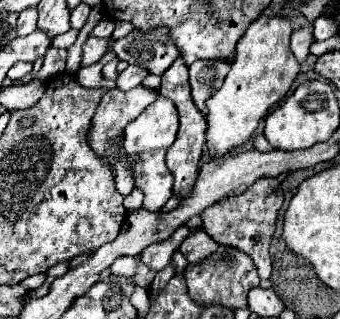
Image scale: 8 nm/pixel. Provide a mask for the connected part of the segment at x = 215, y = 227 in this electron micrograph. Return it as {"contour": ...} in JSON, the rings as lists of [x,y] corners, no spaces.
{"contour":[[[263,177],[255,181],[253,187],[247,189],[247,193],[237,195],[237,197],[227,197],[221,199],[219,203],[207,207],[207,211],[201,213],[203,217],[203,229],[221,245],[235,247],[249,255],[259,271],[261,279],[271,277],[271,255],[269,255],[269,245],[277,227],[277,213],[283,207],[283,189],[277,179]]]}

